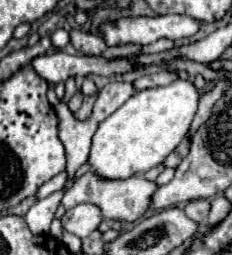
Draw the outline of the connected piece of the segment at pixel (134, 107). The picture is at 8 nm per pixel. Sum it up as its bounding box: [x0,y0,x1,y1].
[86,79,198,179]

